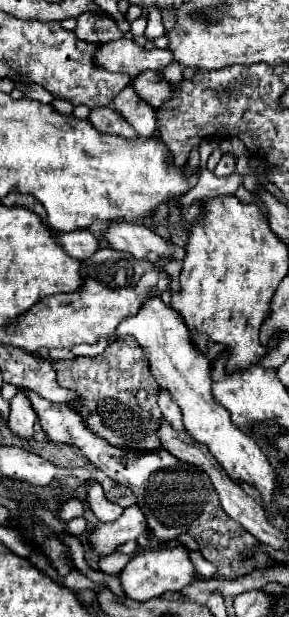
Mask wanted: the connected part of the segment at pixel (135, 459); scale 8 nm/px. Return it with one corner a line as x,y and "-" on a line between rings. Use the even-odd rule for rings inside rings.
24,390
26,398
34,406
34,412
40,420
42,430
48,434
48,438
56,444
74,444
78,446
94,466
104,470
114,482
130,486
138,498
138,506
142,508
148,530
160,538
160,540
170,540
178,536
180,532
188,532
196,538
200,544
200,554
218,566
218,578
238,578
248,574
254,568
266,568
268,562
272,560
266,552
256,550
252,558
244,558
244,550
248,548
258,548
258,540
246,532
238,522
228,518
228,514
222,510
218,502
218,494
206,478
206,472
186,464
178,458
174,458
166,450
156,450
156,452
126,452
120,448
110,446
106,440
94,436
86,424
80,420
74,410
68,406
54,406
54,402
46,402
46,398
38,398
34,392

